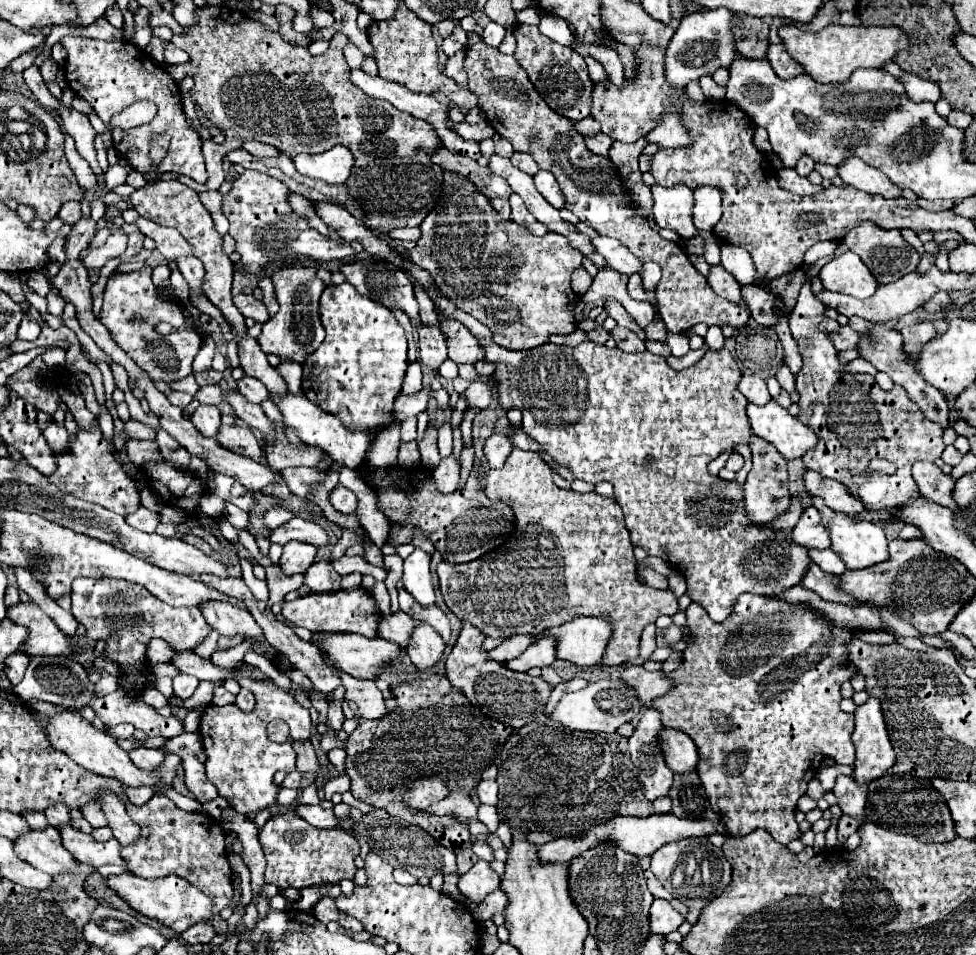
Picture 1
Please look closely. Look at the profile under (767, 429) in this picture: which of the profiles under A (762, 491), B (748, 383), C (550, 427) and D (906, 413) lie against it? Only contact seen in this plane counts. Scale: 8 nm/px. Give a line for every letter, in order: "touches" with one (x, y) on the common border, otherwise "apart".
A: touches (771, 444)
B: touches (758, 404)
C: touches (748, 418)
D: touches (812, 431)

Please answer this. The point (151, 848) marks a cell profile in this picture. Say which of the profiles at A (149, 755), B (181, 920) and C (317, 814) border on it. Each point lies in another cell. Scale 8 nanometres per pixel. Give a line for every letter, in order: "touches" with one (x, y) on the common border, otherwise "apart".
A: apart
B: touches (184, 879)
C: apart

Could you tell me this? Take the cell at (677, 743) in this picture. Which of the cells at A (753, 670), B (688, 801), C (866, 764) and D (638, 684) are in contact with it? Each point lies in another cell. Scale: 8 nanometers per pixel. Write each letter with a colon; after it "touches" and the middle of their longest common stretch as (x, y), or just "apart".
A: touches (690, 739)
B: touches (685, 771)
C: apart
D: apart

